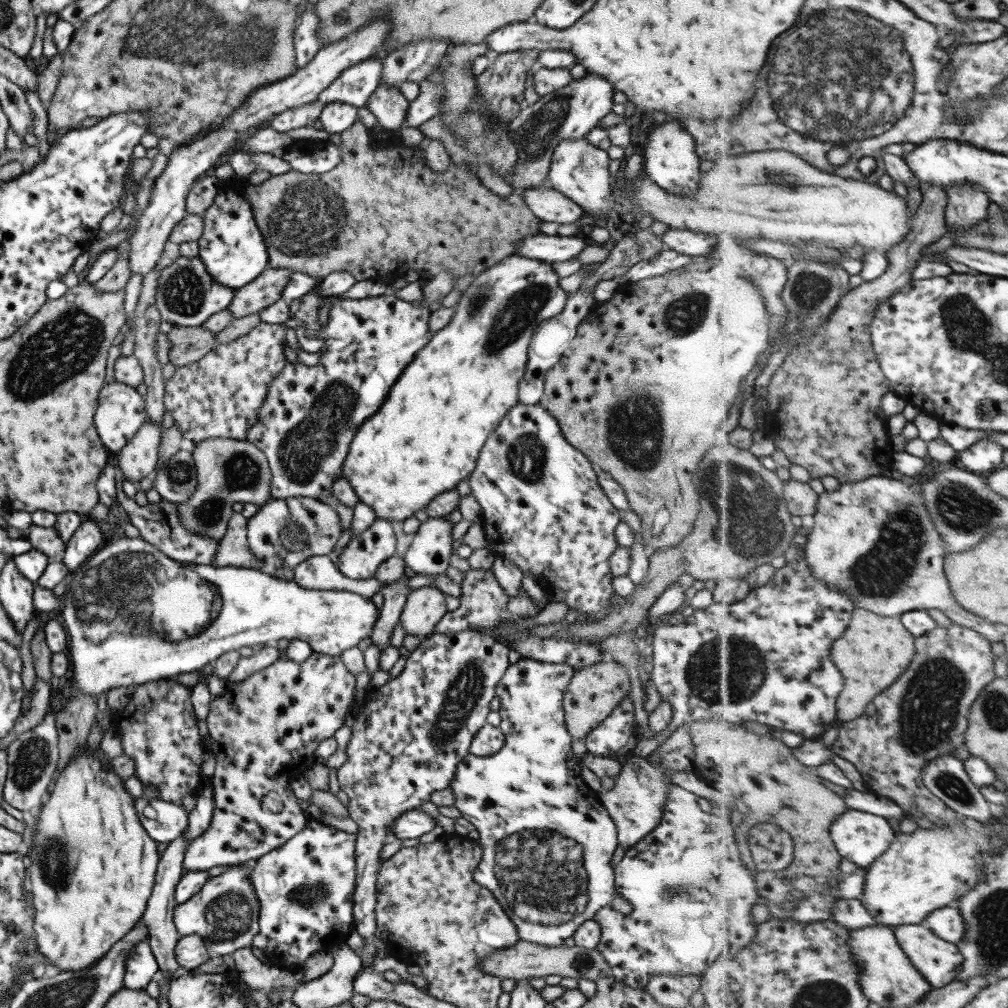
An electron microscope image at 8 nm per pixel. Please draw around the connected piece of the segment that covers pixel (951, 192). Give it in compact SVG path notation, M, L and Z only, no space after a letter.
M959 184L946 190L949 196L947 211L945 211L946 225L951 228L971 228L981 224L989 214L991 198L982 189L973 184Z

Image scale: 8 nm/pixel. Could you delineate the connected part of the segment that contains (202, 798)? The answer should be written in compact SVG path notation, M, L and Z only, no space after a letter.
M207 782L205 787L199 788L194 795L196 797L196 803L188 812L185 828L187 844L205 831L208 827L209 820L211 820L211 812L213 812L213 791L211 791L211 783Z

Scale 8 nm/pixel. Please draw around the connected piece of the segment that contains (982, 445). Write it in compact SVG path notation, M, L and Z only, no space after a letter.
M983 439L965 451L959 452L959 460L965 470L988 475L999 469L1005 450L1001 444Z

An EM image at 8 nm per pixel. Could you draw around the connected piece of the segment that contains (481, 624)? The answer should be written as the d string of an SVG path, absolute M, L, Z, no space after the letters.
M469 569L463 572L463 579L459 584L461 598L459 606L453 611L446 612L435 624L433 633L459 632L475 629L483 632L495 633L503 624L523 626L522 620L533 618L543 608L543 604L533 601L524 590L519 588L517 596L507 596L499 588L494 574L490 570Z

